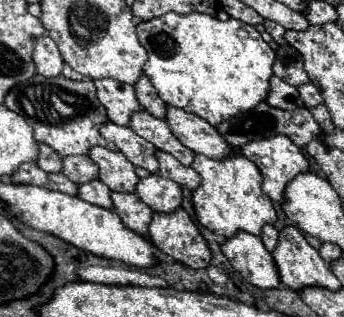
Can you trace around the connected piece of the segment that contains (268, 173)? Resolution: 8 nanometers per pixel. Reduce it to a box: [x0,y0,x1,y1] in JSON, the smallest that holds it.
[242,136,310,204]

